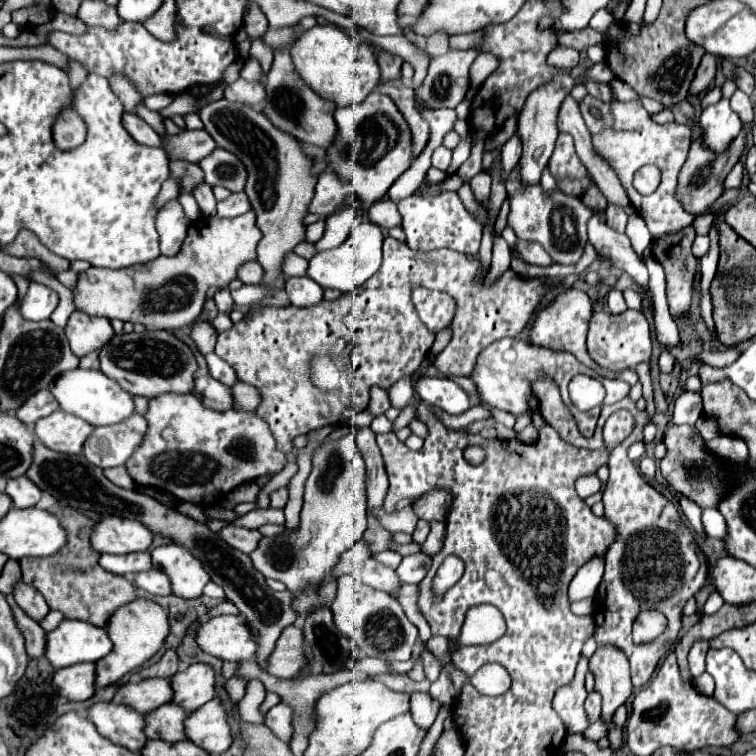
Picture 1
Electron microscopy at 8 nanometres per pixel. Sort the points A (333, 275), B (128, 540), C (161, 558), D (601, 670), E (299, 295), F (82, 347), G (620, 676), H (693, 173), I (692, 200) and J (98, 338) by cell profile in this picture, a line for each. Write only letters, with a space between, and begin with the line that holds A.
A
B
C
D G
E
F J
H I

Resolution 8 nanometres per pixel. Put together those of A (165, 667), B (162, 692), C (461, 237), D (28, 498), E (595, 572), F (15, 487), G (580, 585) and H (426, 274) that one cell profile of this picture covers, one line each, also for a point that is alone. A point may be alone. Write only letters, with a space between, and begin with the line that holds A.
A
B
C
D F
E G
H

